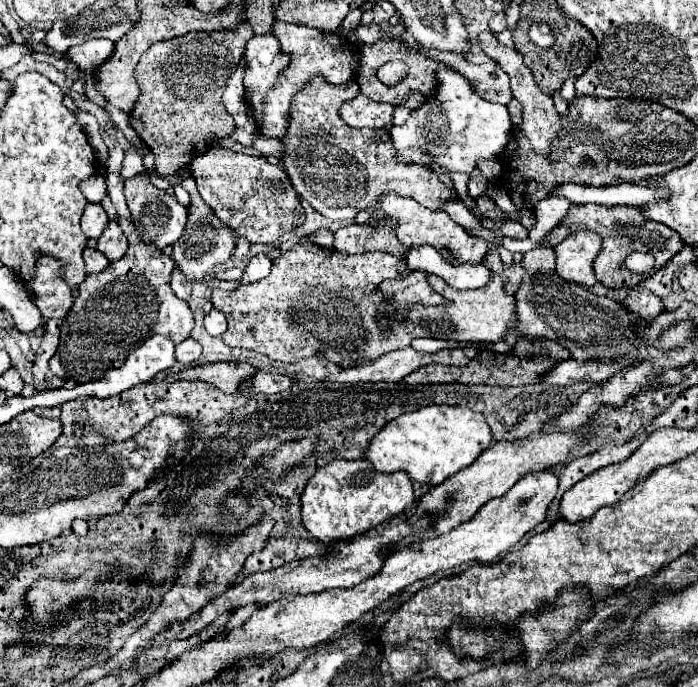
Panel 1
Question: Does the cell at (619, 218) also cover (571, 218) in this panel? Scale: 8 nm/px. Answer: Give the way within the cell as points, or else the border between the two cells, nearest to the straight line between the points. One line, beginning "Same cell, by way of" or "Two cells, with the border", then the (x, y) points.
Same cell, by way of (619, 216)

